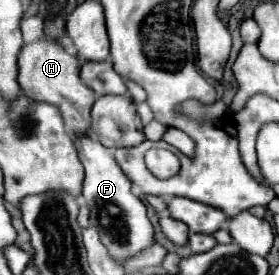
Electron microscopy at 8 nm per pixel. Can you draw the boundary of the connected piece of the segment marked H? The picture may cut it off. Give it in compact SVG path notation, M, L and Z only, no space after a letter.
M33 41L23 45L19 53L19 85L23 93L35 103L49 103L61 111L65 127L73 135L87 133L91 125L91 107L95 103L95 93L89 87L83 87L79 79L79 65L77 57L69 55L57 41Z

